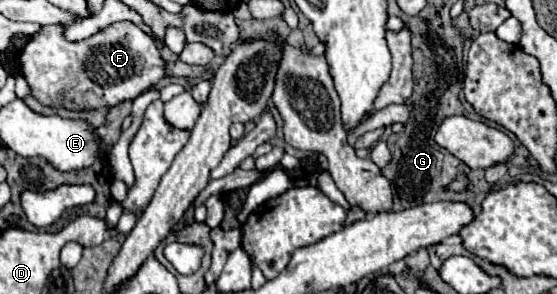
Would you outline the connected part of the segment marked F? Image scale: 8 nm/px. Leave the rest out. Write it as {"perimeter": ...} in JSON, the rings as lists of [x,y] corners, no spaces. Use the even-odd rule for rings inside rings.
{"perimeter":[[[129,21],[109,25],[105,31],[71,43],[63,35],[63,25],[45,25],[21,53],[21,73],[29,81],[31,95],[43,105],[67,109],[101,109],[133,101],[139,93],[157,85],[163,77],[195,77],[213,79],[211,65],[193,67],[183,61],[163,61],[155,41]]]}

